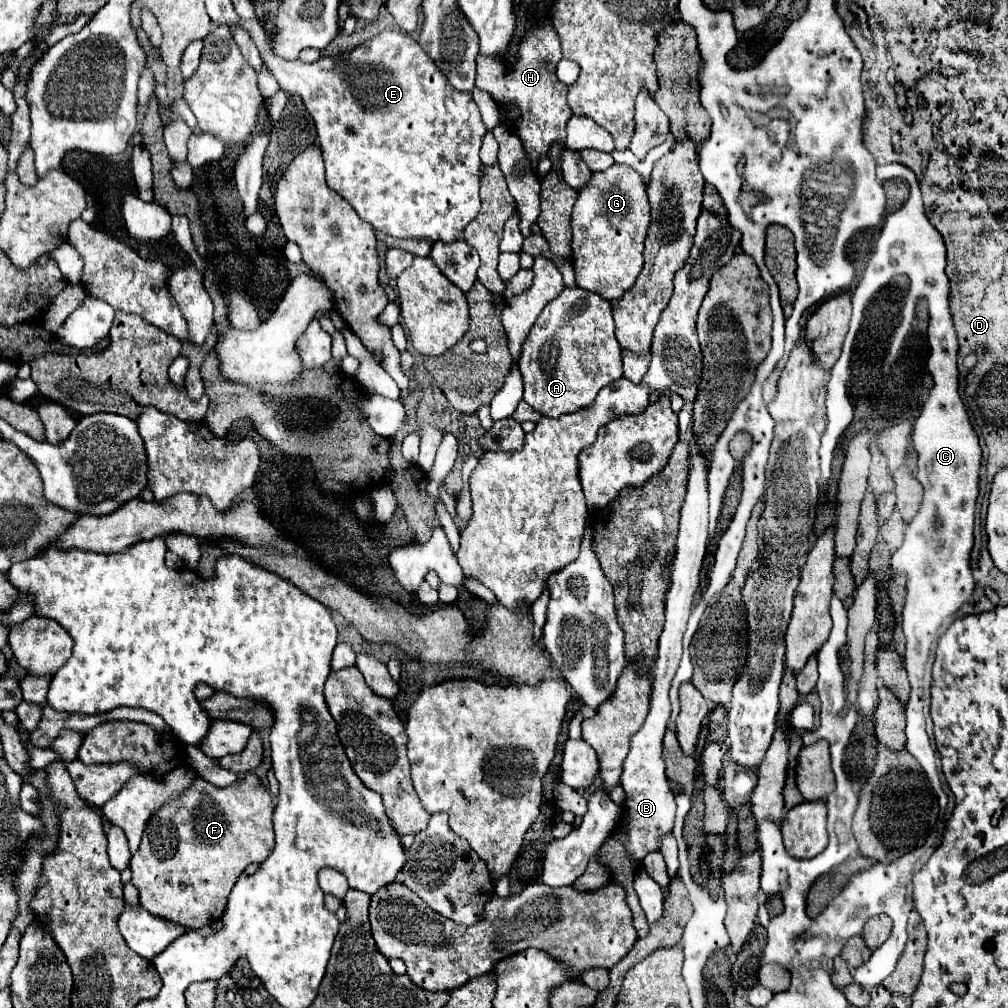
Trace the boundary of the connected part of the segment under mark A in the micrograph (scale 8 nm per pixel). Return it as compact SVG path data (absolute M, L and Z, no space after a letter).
M564 288L550 304L546 304L536 324L532 326L530 336L526 338L526 344L522 346L522 358L518 368L524 382L524 400L536 412L552 418L578 412L590 406L606 384L622 376L620 354L622 354L622 348L616 342L610 302L596 292L588 292L582 288Z

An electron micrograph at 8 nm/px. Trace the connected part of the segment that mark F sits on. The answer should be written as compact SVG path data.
M244 774L244 778L226 788L218 788L196 776L186 792L164 802L150 816L140 848L130 860L132 884L138 888L140 904L156 916L182 920L182 924L190 924L190 928L202 928L216 922L224 914L228 894L244 868L252 862L260 864L270 856L274 848L272 814L272 798L256 774Z

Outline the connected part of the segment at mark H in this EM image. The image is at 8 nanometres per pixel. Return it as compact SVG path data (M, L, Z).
M544 18L542 22L534 24L522 38L518 46L516 60L510 64L506 60L484 56L480 54L476 58L478 72L476 72L476 88L484 90L492 96L492 100L498 106L514 106L520 110L520 118L514 120L512 126L506 126L512 130L524 150L530 158L532 172L538 174L538 160L540 156L548 154L552 144L564 144L566 142L566 122L570 120L572 112L566 102L568 86L562 84L556 76L556 64L562 60L560 40L558 34L550 22L550 18Z

